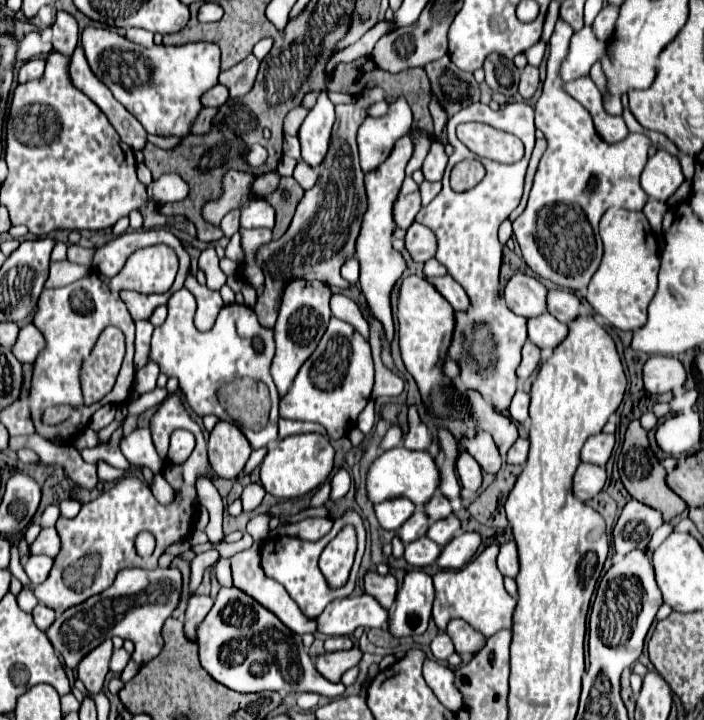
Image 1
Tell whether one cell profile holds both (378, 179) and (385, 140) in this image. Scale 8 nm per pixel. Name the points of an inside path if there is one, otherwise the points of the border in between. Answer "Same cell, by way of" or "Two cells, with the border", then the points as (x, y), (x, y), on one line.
Two cells, with the border (364, 173), (376, 170), (391, 155), (391, 152), (393, 151), (393, 148), (395, 147), (397, 140), (405, 136), (405, 134), (411, 132)

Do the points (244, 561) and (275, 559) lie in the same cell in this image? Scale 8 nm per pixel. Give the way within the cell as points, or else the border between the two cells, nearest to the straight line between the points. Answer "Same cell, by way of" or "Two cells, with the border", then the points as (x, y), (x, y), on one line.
Two cells, with the border (261, 542), (260, 563), (264, 573), (283, 586), (287, 594), (291, 596), (292, 601), (295, 601), (296, 605), (301, 609), (304, 617), (314, 619)

